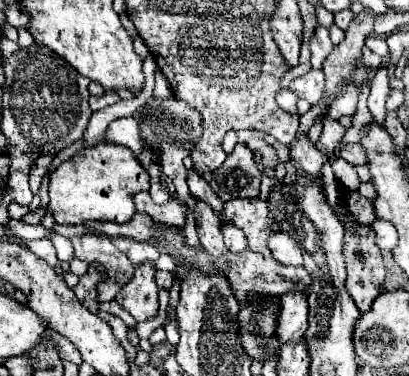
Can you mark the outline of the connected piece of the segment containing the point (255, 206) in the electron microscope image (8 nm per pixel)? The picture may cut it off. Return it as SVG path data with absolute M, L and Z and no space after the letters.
M236 198L236 200L230 200L224 204L222 214L224 212L226 212L226 218L230 218L230 222L246 234L250 250L270 256L266 238L270 238L270 234L280 232L280 228L272 218L268 218L266 202L262 202L258 198L252 198L252 200Z

